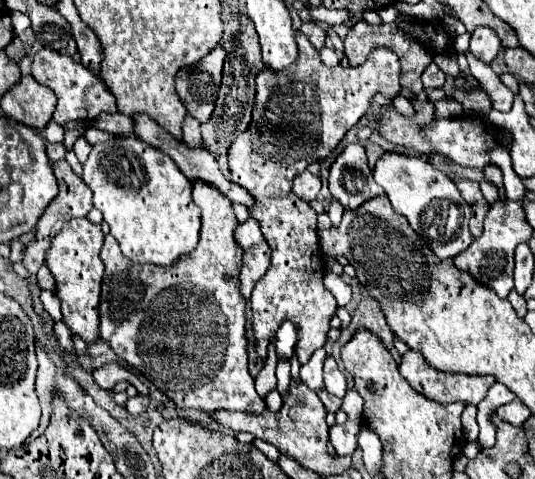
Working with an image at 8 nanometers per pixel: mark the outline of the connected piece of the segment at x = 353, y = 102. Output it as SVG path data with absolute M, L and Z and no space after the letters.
M296 32L296 42L300 48L296 66L280 74L272 74L272 70L258 74L252 122L234 140L228 152L228 166L230 180L252 194L254 204L248 208L250 218L260 224L272 250L270 266L258 280L250 298L254 348L266 362L268 344L280 324L290 320L298 332L296 358L302 366L314 350L324 346L330 330L328 322L338 304L322 282L326 266L322 264L324 254L318 244L316 212L308 202L294 196L292 180L296 174L304 172L308 164L324 160L338 146L344 134L366 114L376 92L390 98L398 94L400 62L392 48L378 46L360 66L328 68L302 32Z

